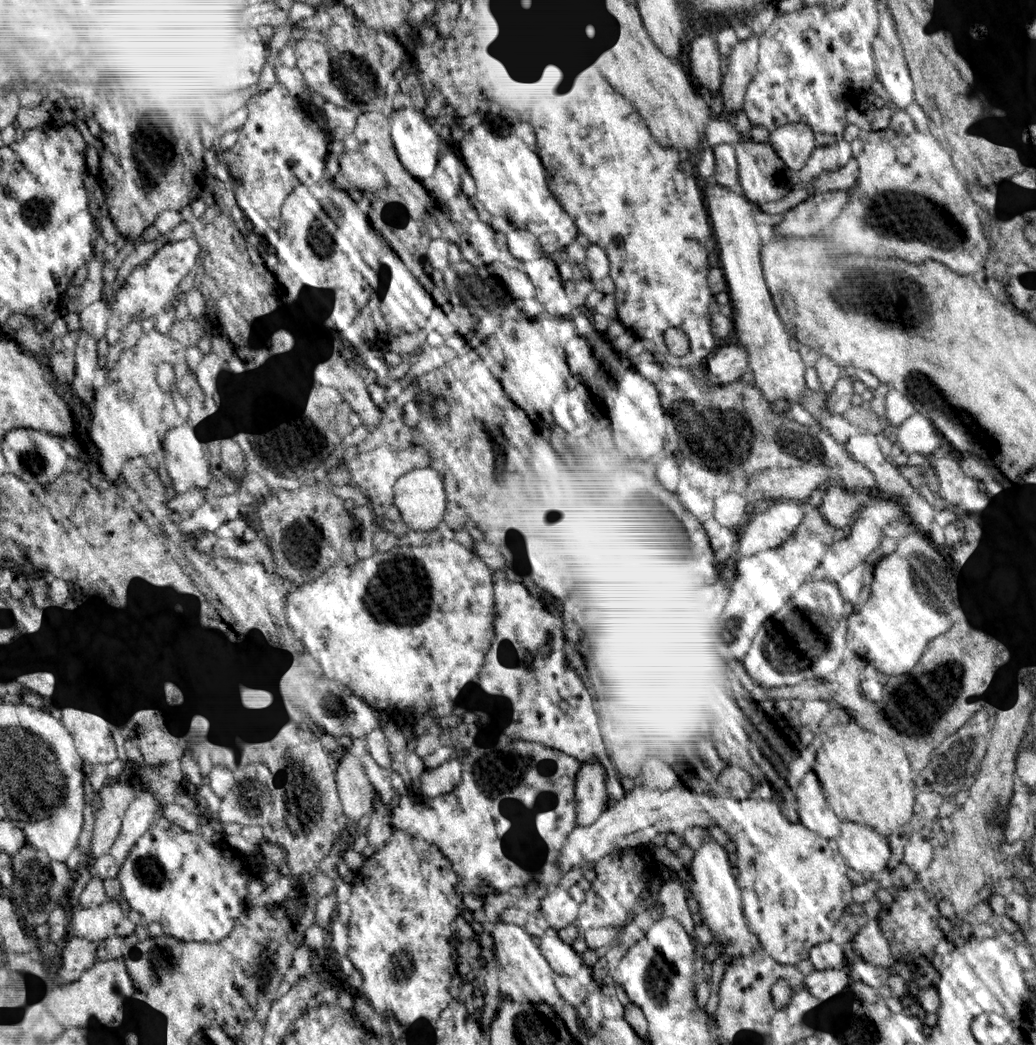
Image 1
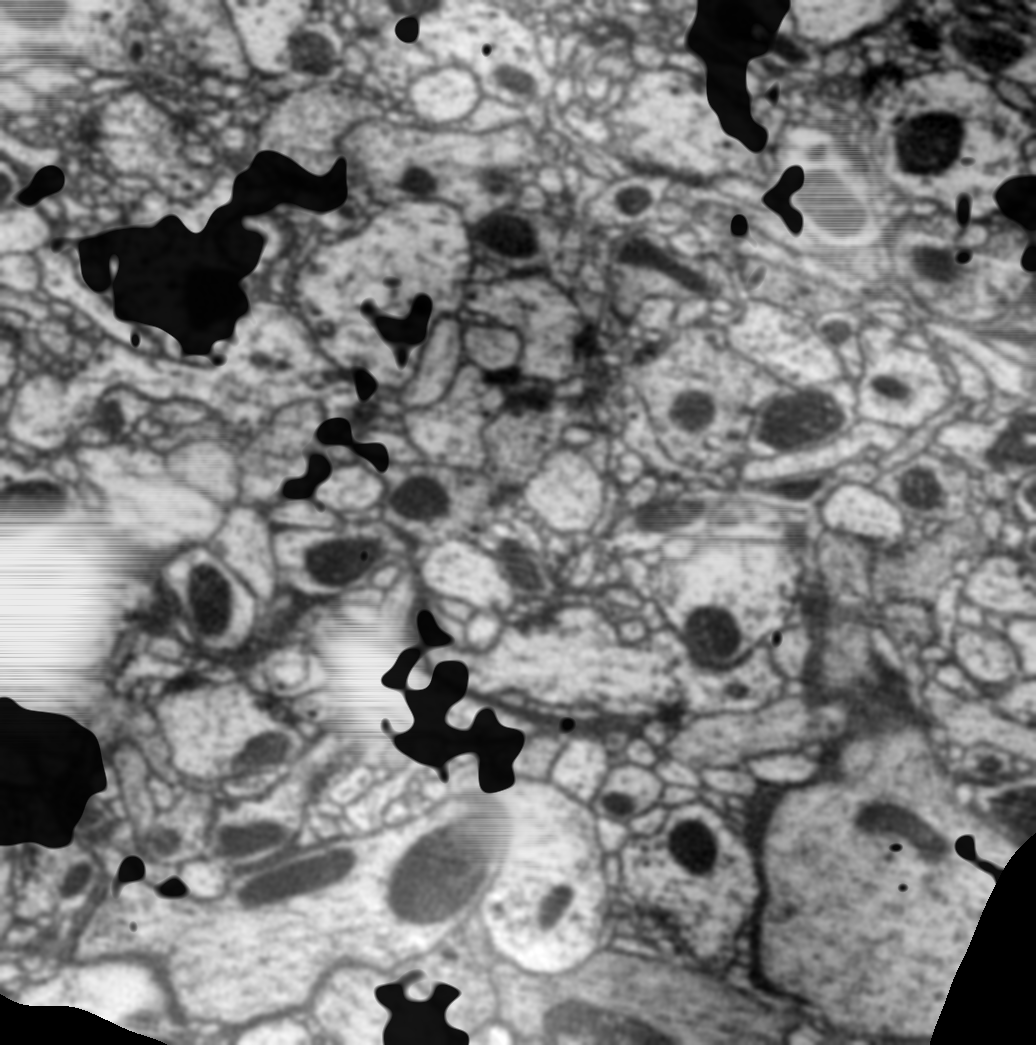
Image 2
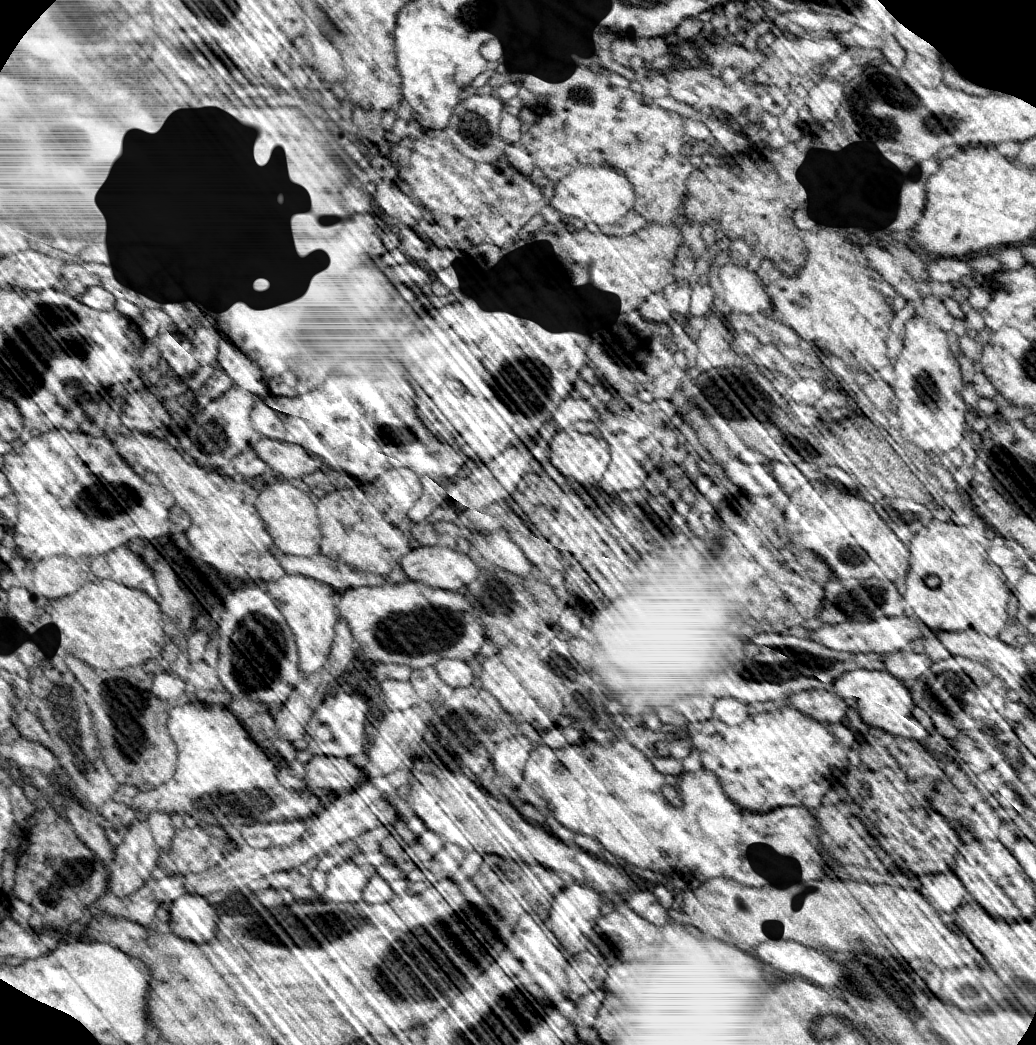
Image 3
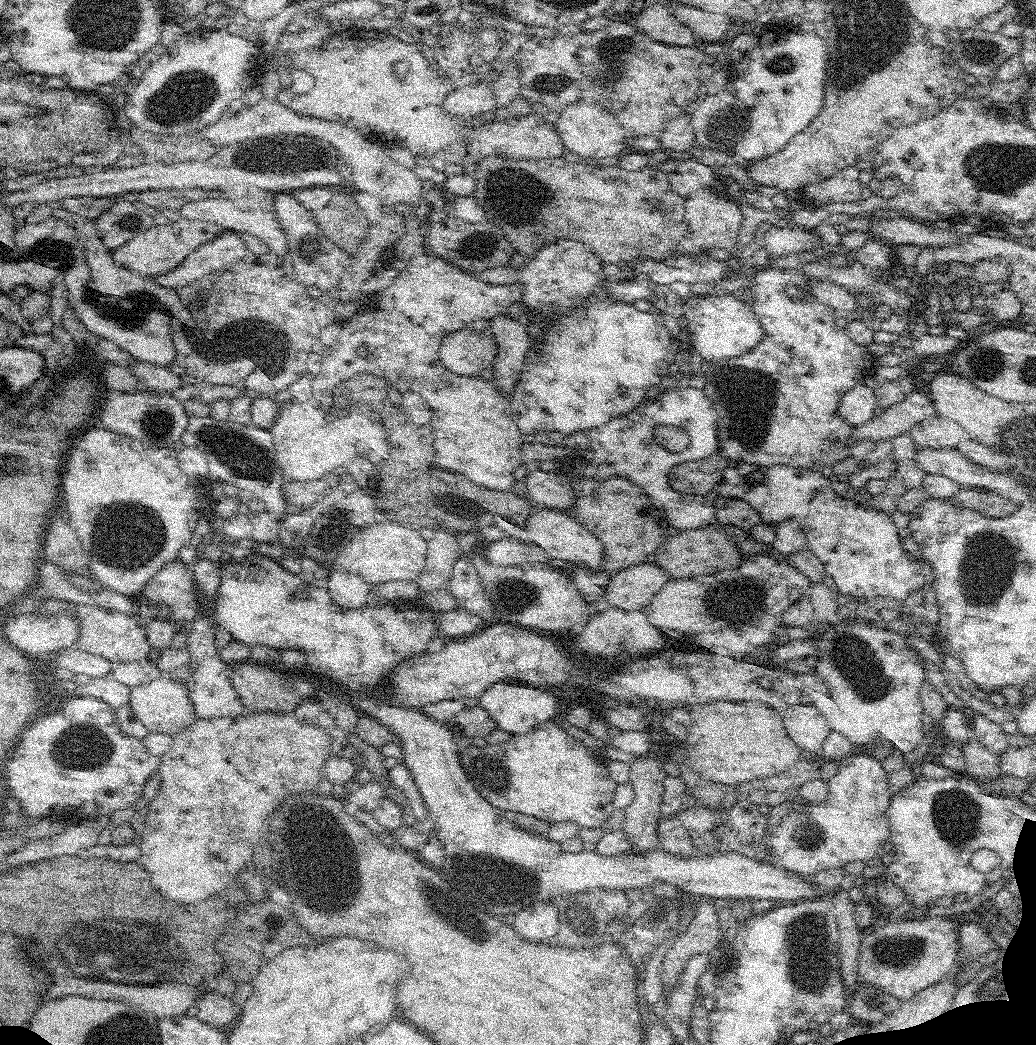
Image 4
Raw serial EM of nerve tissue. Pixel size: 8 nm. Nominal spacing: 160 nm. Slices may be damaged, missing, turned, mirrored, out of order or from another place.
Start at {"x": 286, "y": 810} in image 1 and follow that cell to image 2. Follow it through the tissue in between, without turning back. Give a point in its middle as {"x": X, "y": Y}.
{"x": 299, "y": 136}

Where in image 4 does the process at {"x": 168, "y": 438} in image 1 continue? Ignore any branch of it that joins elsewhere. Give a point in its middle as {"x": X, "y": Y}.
{"x": 477, "y": 99}

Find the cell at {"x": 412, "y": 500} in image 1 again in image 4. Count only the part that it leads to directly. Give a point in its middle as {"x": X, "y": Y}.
{"x": 468, "y": 352}

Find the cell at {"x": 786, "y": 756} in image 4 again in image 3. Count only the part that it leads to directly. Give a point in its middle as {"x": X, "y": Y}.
{"x": 106, "y": 626}

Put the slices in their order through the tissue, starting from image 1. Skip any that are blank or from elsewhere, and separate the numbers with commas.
1, 3, 2, 4

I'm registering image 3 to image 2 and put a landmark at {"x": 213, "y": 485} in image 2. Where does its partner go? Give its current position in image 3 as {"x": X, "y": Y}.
{"x": 290, "y": 529}

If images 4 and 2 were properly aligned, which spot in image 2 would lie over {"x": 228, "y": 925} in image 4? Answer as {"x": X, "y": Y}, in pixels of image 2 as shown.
{"x": 485, "y": 972}

